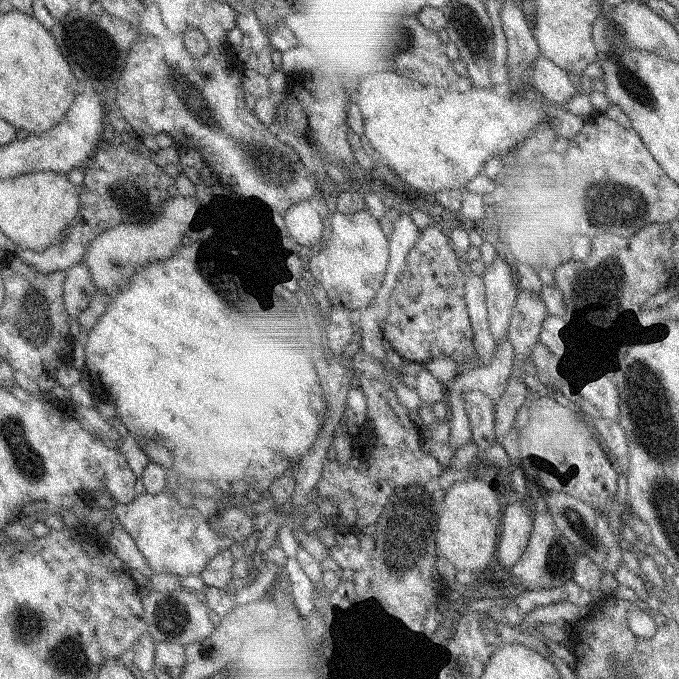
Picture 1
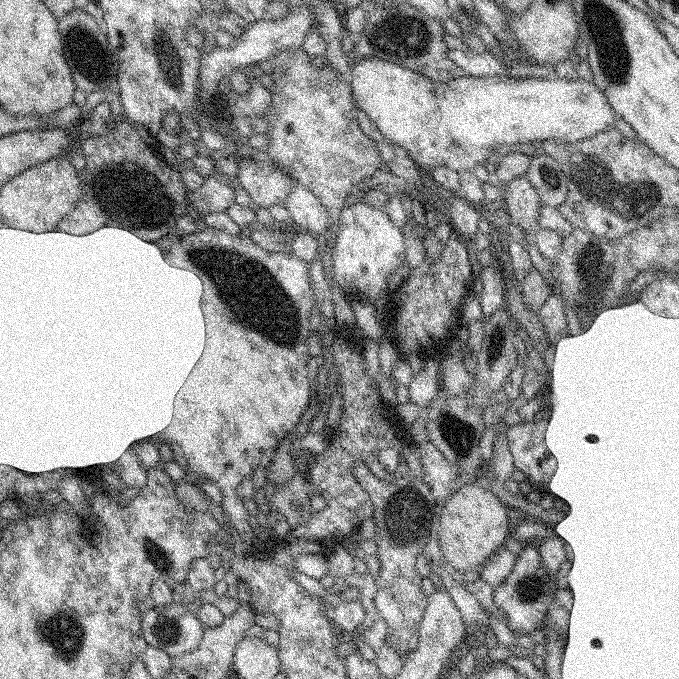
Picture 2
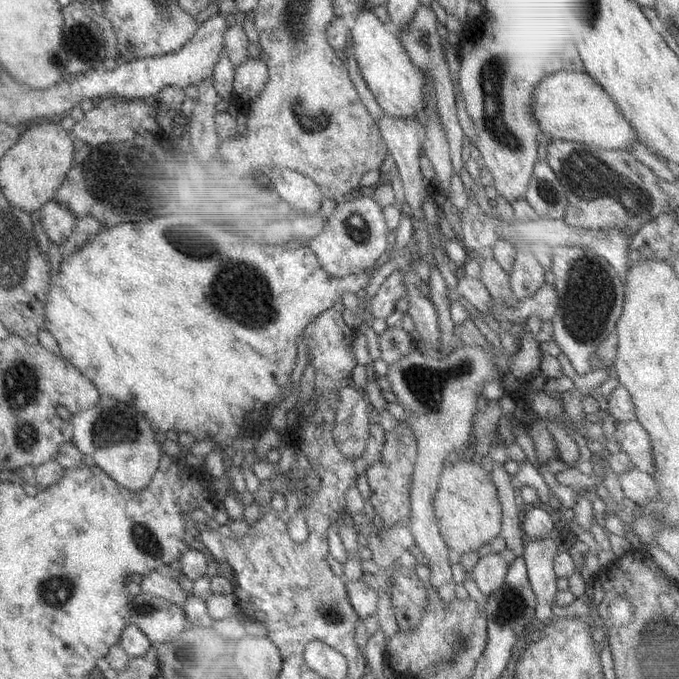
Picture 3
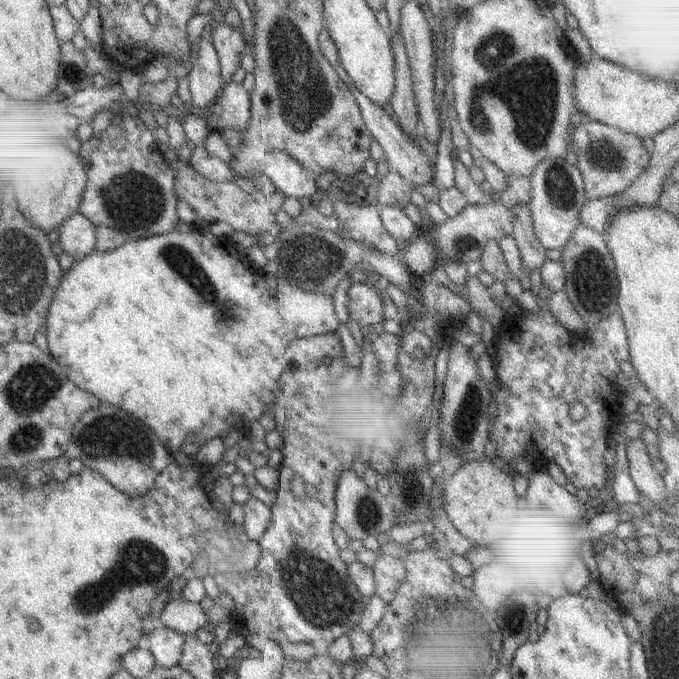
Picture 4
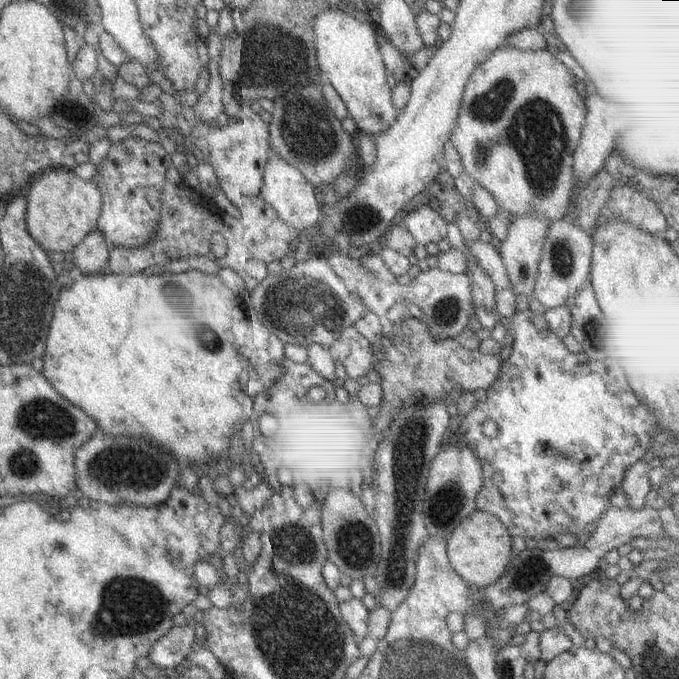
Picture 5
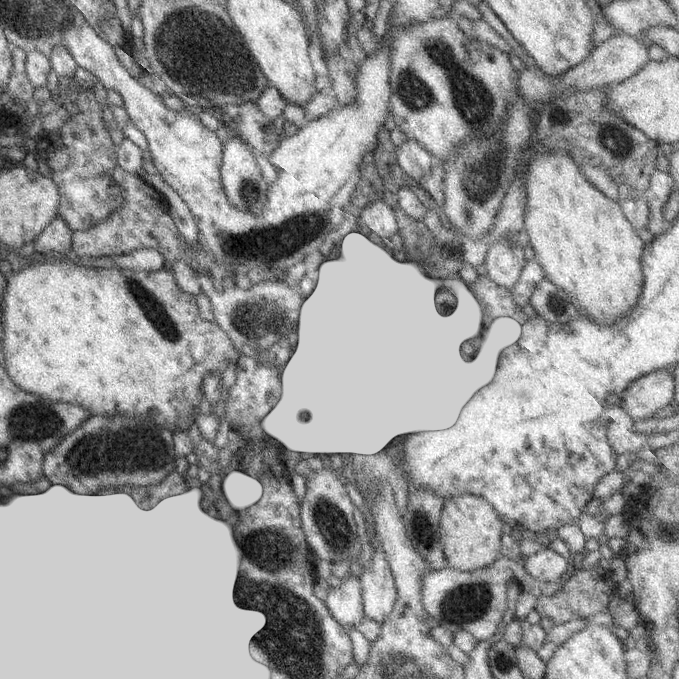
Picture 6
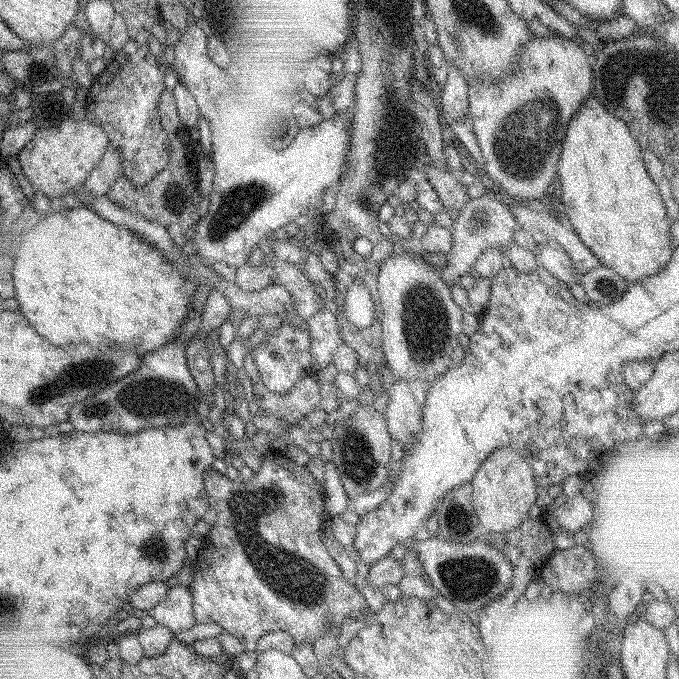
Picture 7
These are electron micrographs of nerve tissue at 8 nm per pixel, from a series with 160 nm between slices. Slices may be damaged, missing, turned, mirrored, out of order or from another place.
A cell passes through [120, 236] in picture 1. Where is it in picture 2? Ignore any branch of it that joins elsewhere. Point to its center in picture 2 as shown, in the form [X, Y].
[215, 197]

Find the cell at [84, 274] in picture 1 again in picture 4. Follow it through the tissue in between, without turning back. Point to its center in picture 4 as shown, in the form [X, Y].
[77, 236]

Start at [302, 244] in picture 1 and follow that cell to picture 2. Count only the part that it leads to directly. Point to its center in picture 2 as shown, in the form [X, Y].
[305, 210]

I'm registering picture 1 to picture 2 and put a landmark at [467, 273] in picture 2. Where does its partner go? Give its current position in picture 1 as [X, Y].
[458, 281]

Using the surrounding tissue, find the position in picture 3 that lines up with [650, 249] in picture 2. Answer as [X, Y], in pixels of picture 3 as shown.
[646, 267]

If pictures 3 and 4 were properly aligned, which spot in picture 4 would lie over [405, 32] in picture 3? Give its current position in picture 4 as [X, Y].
[395, 33]

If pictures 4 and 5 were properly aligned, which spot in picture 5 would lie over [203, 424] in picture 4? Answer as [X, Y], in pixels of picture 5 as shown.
[201, 466]

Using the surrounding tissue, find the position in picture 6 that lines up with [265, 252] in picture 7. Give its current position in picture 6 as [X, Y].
[242, 300]

